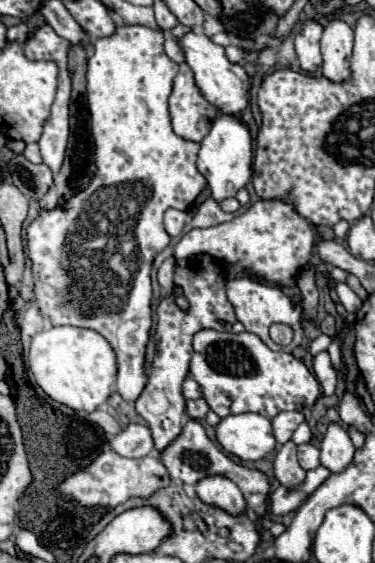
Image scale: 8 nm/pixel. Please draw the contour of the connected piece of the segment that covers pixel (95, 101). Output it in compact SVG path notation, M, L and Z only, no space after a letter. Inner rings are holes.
M124 25L118 27L114 35L94 41L86 73L90 129L94 135L94 179L70 199L62 199L52 211L40 211L26 227L28 257L34 275L34 301L40 315L50 319L52 325L74 325L100 333L116 353L116 387L126 401L136 401L146 385L144 353L152 327L150 269L154 257L170 243L162 215L170 207L188 209L208 187L204 175L196 169L200 145L174 135L170 123L168 99L176 73L178 65L164 53L162 31L142 25Z

